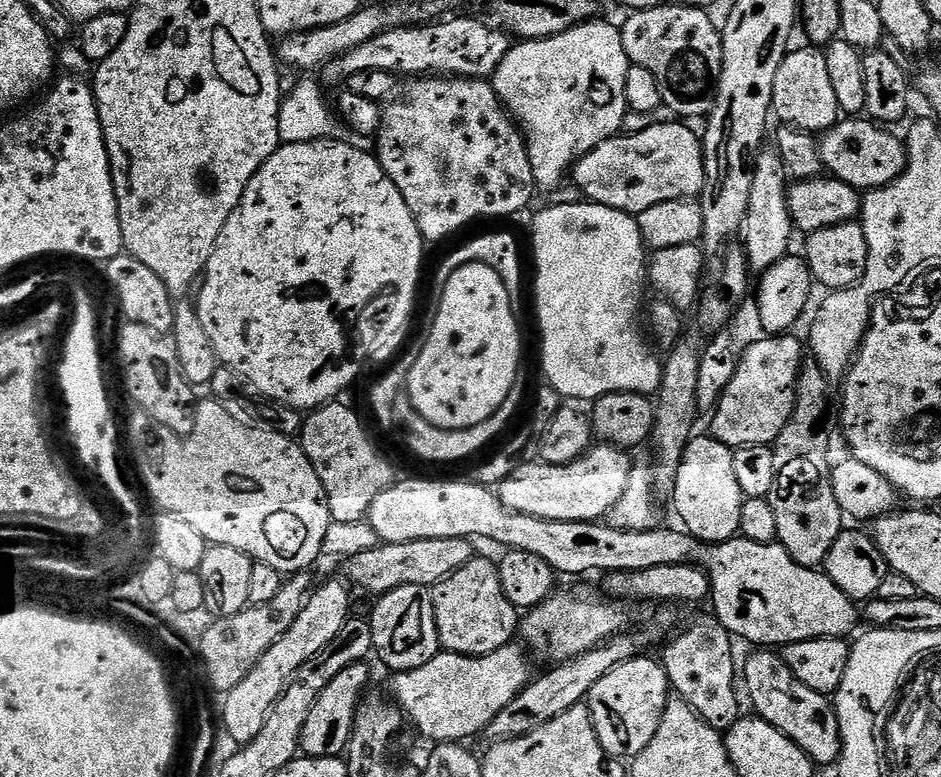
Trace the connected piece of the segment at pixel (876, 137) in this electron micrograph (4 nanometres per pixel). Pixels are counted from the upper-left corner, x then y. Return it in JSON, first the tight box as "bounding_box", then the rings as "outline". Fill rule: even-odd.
{"bounding_box":[819,118,908,190],"outline":[[[844,118],[823,133],[819,141],[820,157],[825,169],[835,179],[854,186],[857,190],[871,190],[873,188],[884,188],[892,184],[904,173],[904,165],[908,163],[908,150],[903,139],[895,136],[895,131],[881,126],[867,118]]]}

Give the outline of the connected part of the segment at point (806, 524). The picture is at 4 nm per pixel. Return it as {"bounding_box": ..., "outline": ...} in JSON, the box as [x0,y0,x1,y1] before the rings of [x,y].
{"bounding_box":[770,362,846,569],"outline":[[[815,362],[801,367],[794,389],[796,405],[792,417],[774,445],[778,471],[770,499],[774,506],[774,518],[778,521],[776,538],[794,562],[814,569],[823,565],[830,554],[830,546],[834,546],[846,523],[838,498],[834,498],[833,465],[828,464],[828,443],[832,440],[828,433],[828,411],[832,408],[828,387],[828,377]]]}

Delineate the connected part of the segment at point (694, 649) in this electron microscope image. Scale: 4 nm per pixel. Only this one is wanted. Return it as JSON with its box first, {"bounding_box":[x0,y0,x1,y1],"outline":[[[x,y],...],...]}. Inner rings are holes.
{"bounding_box":[662,615,742,730],"outline":[[[715,615],[700,616],[681,636],[673,635],[668,645],[664,648],[662,663],[664,672],[668,676],[671,691],[677,697],[694,709],[705,722],[717,730],[726,730],[739,720],[742,715],[740,700],[736,697],[738,692],[738,669],[731,658],[731,642],[733,637],[720,625]]]}

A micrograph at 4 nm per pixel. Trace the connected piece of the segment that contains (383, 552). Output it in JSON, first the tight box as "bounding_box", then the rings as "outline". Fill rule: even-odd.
{"bounding_box":[343,538,474,594],"outline":[[[426,538],[425,540],[411,540],[401,544],[378,543],[376,547],[354,554],[343,561],[343,575],[353,585],[365,588],[368,592],[383,594],[394,590],[398,586],[422,586],[428,588],[440,583],[452,572],[458,571],[466,562],[474,558],[472,552],[473,541],[465,538]]]}

